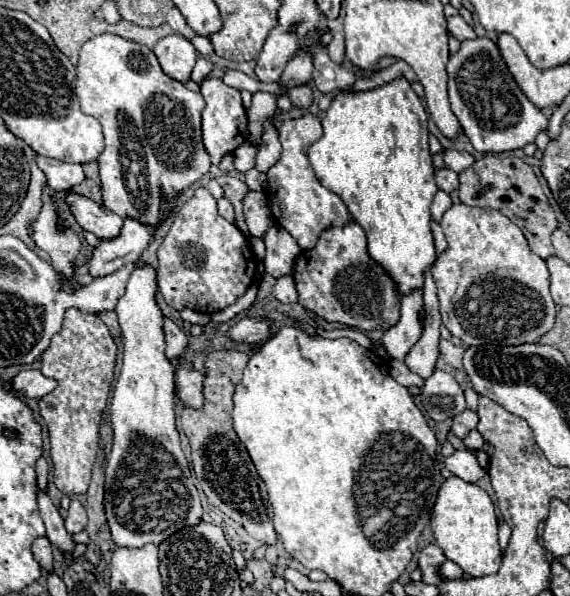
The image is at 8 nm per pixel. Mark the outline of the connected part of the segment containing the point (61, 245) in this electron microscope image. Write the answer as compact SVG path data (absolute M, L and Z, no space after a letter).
M43 190L43 210L39 218L29 226L35 244L49 254L53 268L65 278L65 290L71 290L73 262L79 252L79 238L71 230L59 230L59 218L55 214L55 204Z

